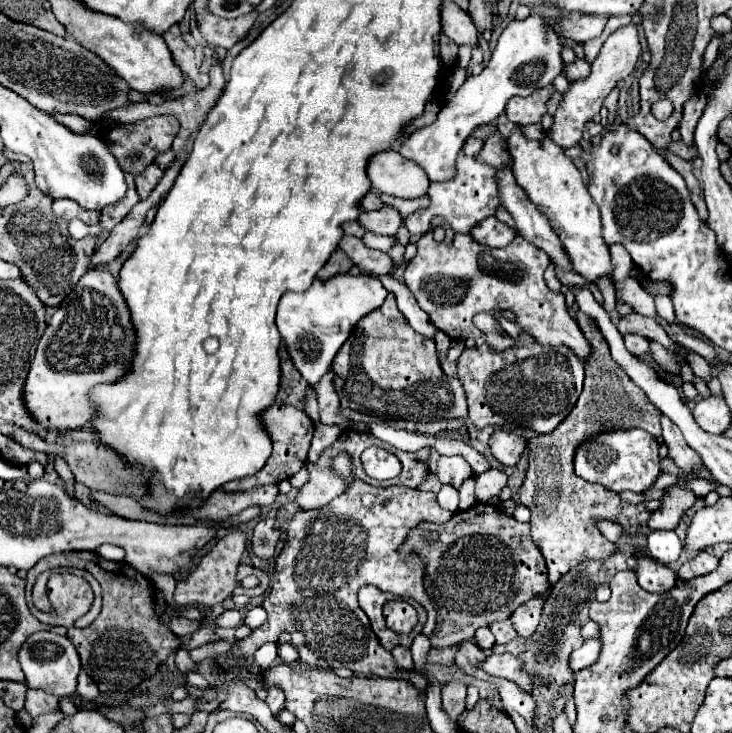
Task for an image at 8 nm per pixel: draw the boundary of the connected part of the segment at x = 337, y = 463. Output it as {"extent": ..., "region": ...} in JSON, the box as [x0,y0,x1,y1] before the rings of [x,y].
{"extent":[332,454,352,478],"region":[[[340,454],[338,458],[334,458],[334,462],[332,462],[332,466],[342,474],[342,476],[346,476],[346,478],[350,478],[352,474],[350,474],[350,468],[352,468],[352,462],[350,462],[350,458],[346,456],[346,454]]]}

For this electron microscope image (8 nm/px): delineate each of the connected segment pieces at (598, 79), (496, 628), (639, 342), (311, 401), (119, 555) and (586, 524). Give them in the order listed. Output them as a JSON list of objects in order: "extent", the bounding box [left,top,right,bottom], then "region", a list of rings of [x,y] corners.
[{"extent":[548,24,640,148],"region":[[[628,24],[620,30],[616,30],[602,46],[602,50],[598,52],[598,56],[594,58],[594,62],[590,64],[590,74],[582,80],[574,80],[570,82],[570,88],[562,94],[562,100],[554,112],[554,124],[548,132],[548,136],[560,146],[560,148],[570,148],[570,146],[578,146],[582,140],[582,132],[584,132],[584,124],[588,120],[592,120],[600,108],[604,98],[610,94],[610,90],[624,78],[628,78],[638,62],[640,56],[640,44],[638,44],[638,30],[634,24]]]},{"extent":[488,620,516,644],"region":[[[502,620],[502,622],[494,622],[488,626],[496,638],[496,644],[506,644],[512,638],[516,638],[514,628],[510,628],[510,620]]]},{"extent":[624,334,648,358],"region":[[[628,334],[624,336],[624,346],[630,354],[642,358],[648,352],[648,340],[644,336],[636,336],[636,334]]]},{"extent":[304,388,320,422],"region":[[[308,388],[308,394],[304,396],[304,402],[306,402],[306,406],[304,406],[304,412],[312,418],[312,422],[320,422],[320,416],[318,416],[318,402],[316,402],[316,398],[312,398],[312,388]]]},{"extent":[96,544,124,560],"region":[[[104,544],[96,550],[96,554],[100,554],[102,558],[106,560],[124,560],[124,550],[120,546],[110,546],[110,544]]]},{"extent":[520,312,660,586],"region":[[[578,312],[578,324],[590,340],[594,348],[594,356],[590,356],[590,364],[584,364],[586,378],[584,390],[572,408],[572,412],[560,422],[560,426],[550,434],[540,434],[528,440],[528,458],[530,466],[526,472],[526,480],[520,488],[520,502],[530,508],[531,536],[542,550],[546,564],[550,586],[558,582],[562,574],[580,564],[586,558],[606,558],[616,552],[616,546],[606,540],[594,526],[594,518],[616,520],[620,514],[620,496],[614,492],[606,492],[606,488],[598,484],[590,484],[578,476],[574,476],[574,448],[582,444],[594,432],[602,428],[642,428],[650,432],[654,438],[660,438],[660,410],[648,400],[648,396],[630,380],[630,376],[612,360],[610,348],[598,330],[596,322]]]}]

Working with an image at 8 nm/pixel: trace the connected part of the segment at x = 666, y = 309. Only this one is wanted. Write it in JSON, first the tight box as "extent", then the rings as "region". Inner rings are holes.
{"extent":[654,296,674,322],"region":[[[654,296],[654,304],[656,304],[656,310],[658,314],[668,320],[668,322],[674,322],[674,310],[672,310],[672,300],[668,296]]]}

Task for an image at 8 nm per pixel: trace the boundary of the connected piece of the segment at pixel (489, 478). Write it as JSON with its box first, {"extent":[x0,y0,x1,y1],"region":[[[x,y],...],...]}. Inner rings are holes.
{"extent":[476,468,506,502],"region":[[[492,468],[476,476],[476,498],[480,502],[488,502],[490,498],[498,496],[504,486],[506,486],[506,474],[502,474],[502,470]]]}

